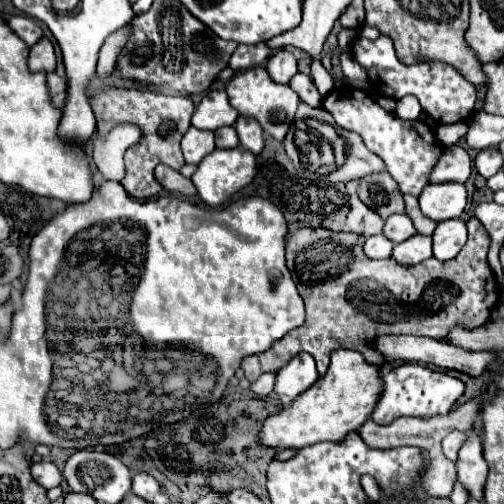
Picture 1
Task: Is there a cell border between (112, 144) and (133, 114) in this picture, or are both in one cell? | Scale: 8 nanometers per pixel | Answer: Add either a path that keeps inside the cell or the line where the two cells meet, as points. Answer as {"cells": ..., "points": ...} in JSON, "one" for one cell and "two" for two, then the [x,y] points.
{"cells":"two","points":[[97,133],[100,136],[108,135],[118,124],[128,123],[138,126],[141,132],[140,141],[126,150],[124,154],[125,169]]}

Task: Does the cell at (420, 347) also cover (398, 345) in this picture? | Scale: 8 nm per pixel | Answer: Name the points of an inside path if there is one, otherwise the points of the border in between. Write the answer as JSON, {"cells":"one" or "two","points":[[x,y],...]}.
{"cells":"one","points":[[409,348]]}

